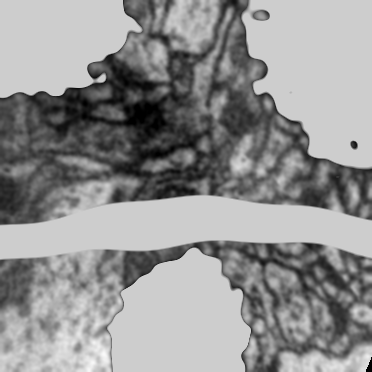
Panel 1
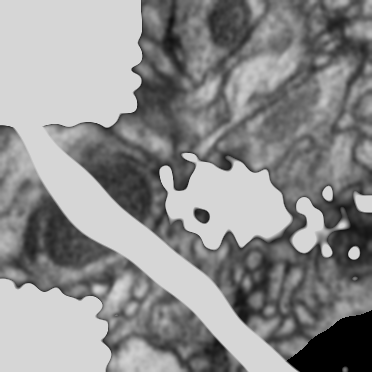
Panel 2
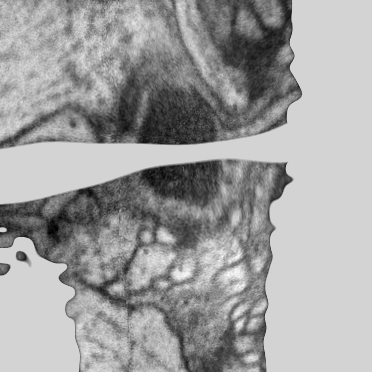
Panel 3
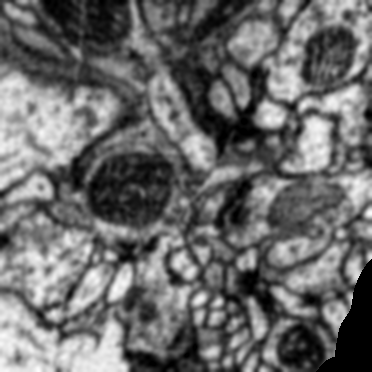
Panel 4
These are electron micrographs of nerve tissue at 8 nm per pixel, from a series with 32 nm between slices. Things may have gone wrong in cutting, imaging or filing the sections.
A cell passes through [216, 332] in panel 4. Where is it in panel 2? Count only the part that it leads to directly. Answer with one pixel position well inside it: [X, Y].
[256, 302]

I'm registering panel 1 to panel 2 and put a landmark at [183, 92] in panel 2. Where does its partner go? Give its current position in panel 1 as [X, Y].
[165, 100]

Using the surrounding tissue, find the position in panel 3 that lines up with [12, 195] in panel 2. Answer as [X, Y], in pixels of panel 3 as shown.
[115, 43]

